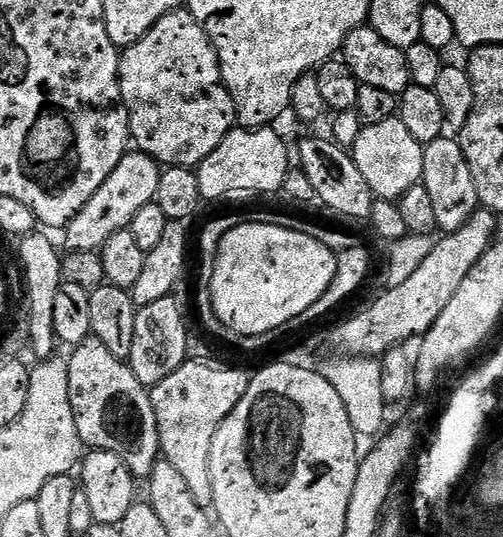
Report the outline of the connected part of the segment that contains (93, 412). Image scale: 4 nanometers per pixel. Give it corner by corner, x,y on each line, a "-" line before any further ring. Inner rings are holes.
88,337
80,346
68,355
70,370
70,402
74,409
75,425
86,447
106,450
119,456
126,468
132,472
134,479
148,480
153,474
155,464
162,457
161,442
163,431
159,425
159,410
151,397
150,391
135,376
128,361
122,360
104,346
99,339

